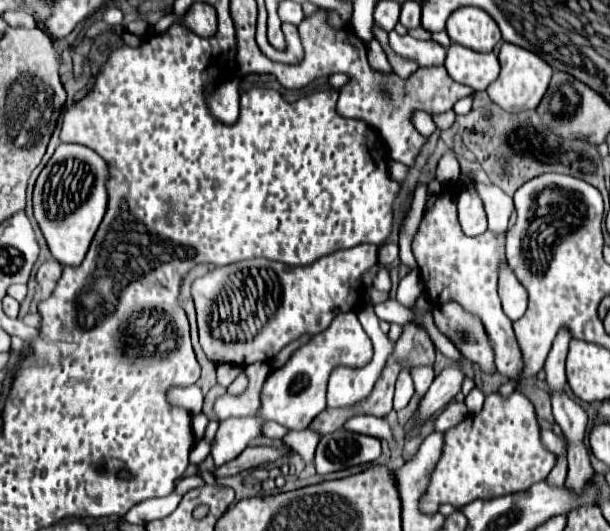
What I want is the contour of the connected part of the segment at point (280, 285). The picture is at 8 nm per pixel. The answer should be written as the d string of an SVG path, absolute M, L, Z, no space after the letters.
M358 244L350 250L338 250L330 256L324 256L316 260L314 264L308 266L288 266L282 262L272 262L266 266L270 268L270 298L274 294L274 308L270 310L272 316L268 318L268 324L258 332L248 342L224 342L218 338L212 338L210 334L210 324L208 324L208 314L212 312L214 302L218 296L224 292L224 284L230 280L232 272L236 266L224 266L208 272L202 278L196 278L192 282L192 298L196 306L196 316L198 316L198 332L200 332L200 346L208 360L214 366L220 364L254 364L254 362L266 362L272 360L288 342L294 342L296 338L304 334L318 334L326 330L332 322L332 318L340 312L352 312L362 296L364 284L362 276L368 272L372 266L378 262L378 246L374 244Z

